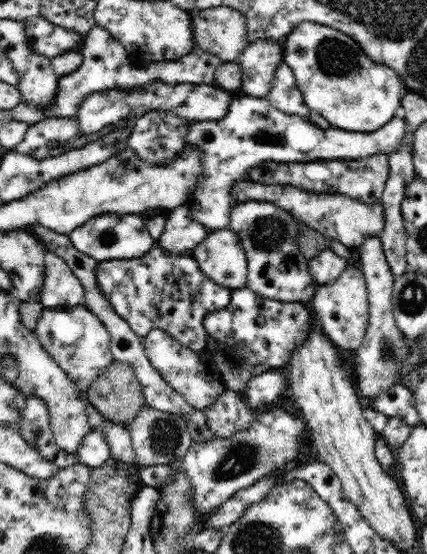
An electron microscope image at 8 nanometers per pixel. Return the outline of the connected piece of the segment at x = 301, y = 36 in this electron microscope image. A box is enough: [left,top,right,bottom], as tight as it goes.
[282,21,406,132]

